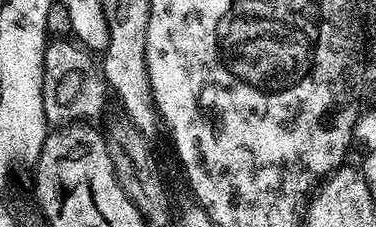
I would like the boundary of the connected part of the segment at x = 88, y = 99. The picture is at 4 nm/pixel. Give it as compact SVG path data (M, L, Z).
M63 37L50 40L44 51L43 107L46 122L53 127L95 121L109 100L108 82L84 46Z

